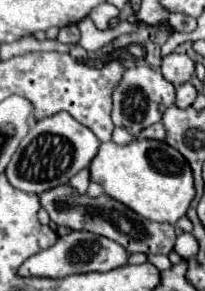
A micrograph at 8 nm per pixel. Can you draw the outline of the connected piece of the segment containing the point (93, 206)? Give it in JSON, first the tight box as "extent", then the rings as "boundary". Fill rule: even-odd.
{"extent":[39,184,175,254],"boundary":[[[61,184],[61,186],[55,186],[55,188],[39,194],[39,202],[57,226],[65,226],[69,230],[87,230],[93,234],[101,234],[101,236],[121,244],[129,254],[133,254],[133,252],[169,254],[175,248],[175,228],[171,224],[143,220],[143,216],[139,216],[137,212],[133,212],[131,208],[113,200],[107,194],[101,194],[99,198],[91,198],[89,194],[75,192],[75,188],[71,188],[69,184]]]}

